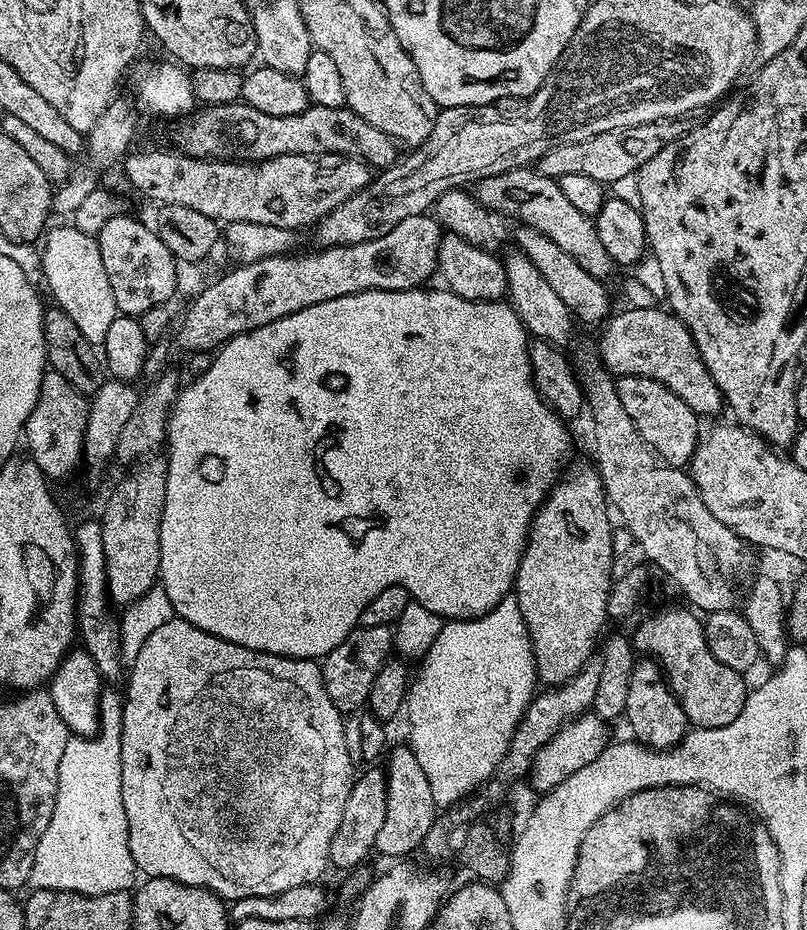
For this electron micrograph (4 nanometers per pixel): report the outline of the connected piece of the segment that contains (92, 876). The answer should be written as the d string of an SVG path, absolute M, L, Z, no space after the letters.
M101 691L100 731L95 736L72 736L62 753L62 766L58 766L58 790L54 802L54 814L46 834L34 850L34 866L30 870L28 884L33 889L46 892L77 892L87 896L132 892L137 887L138 869L130 854L126 810L122 806L122 738L120 727L124 717L124 698L118 691Z

